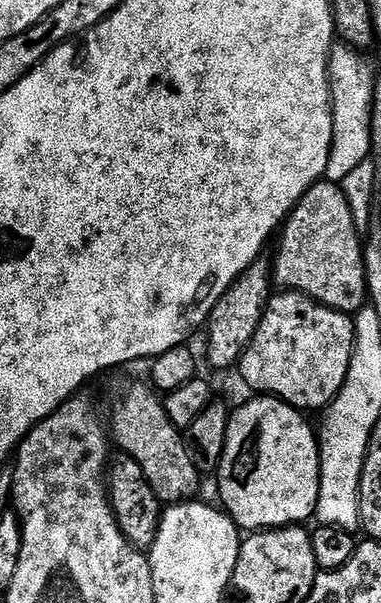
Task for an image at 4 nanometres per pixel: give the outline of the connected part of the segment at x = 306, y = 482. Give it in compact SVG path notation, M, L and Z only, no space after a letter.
M257 395L252 399L254 401L249 401L238 409L234 408L229 419L221 467L215 474L217 485L221 488L220 504L241 531L264 531L301 525L317 511L321 486L321 447L318 434L314 426L312 429L305 422L306 414L286 401L268 395Z

